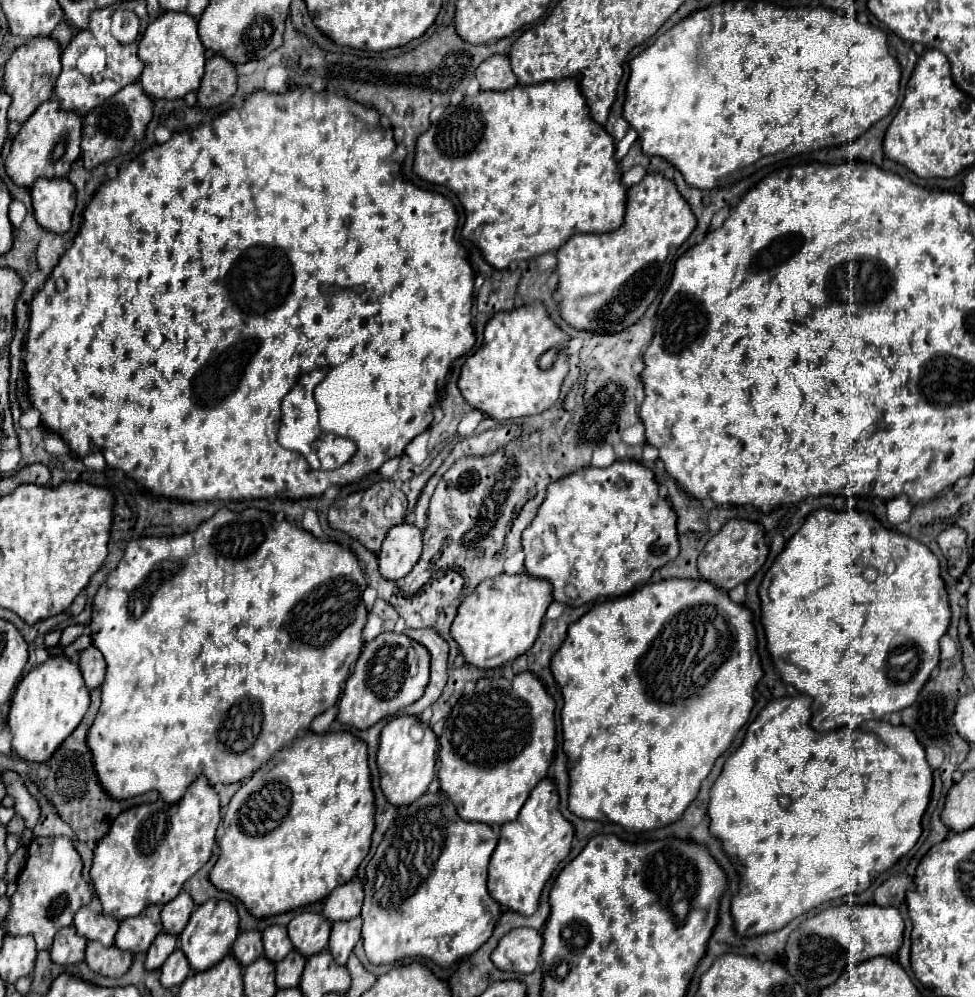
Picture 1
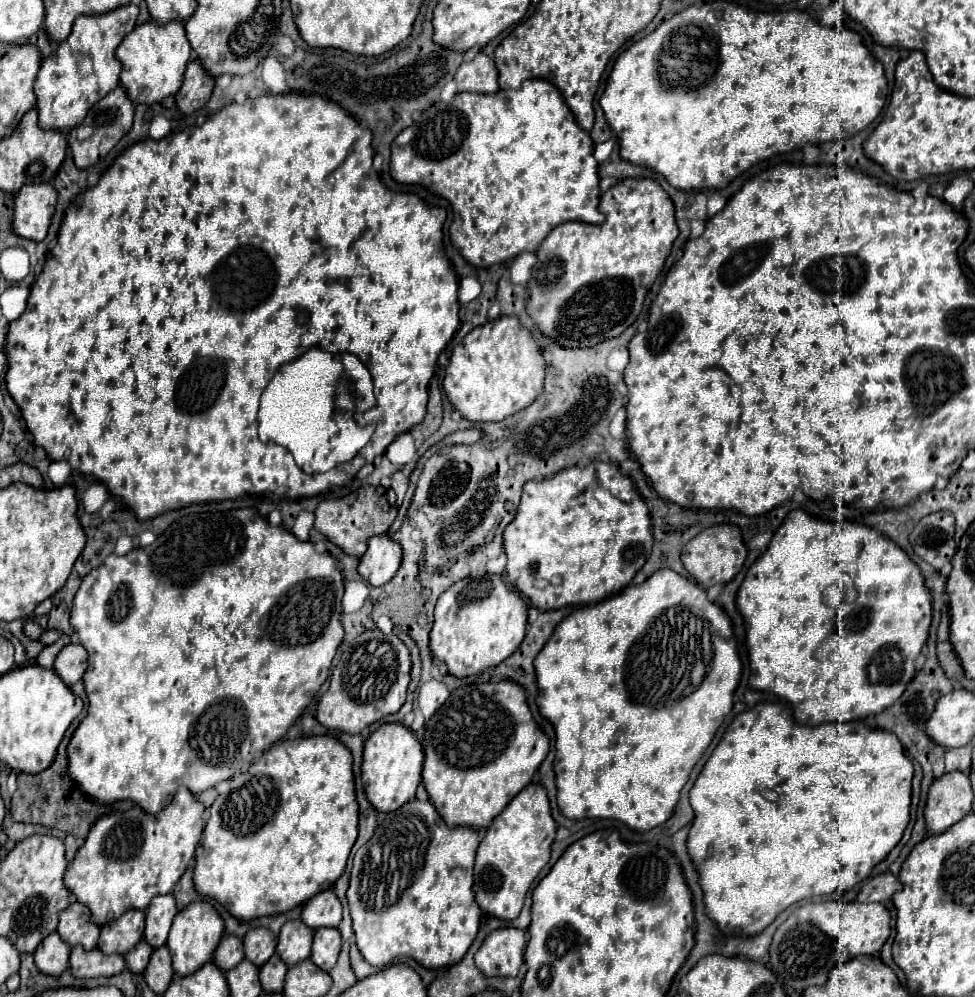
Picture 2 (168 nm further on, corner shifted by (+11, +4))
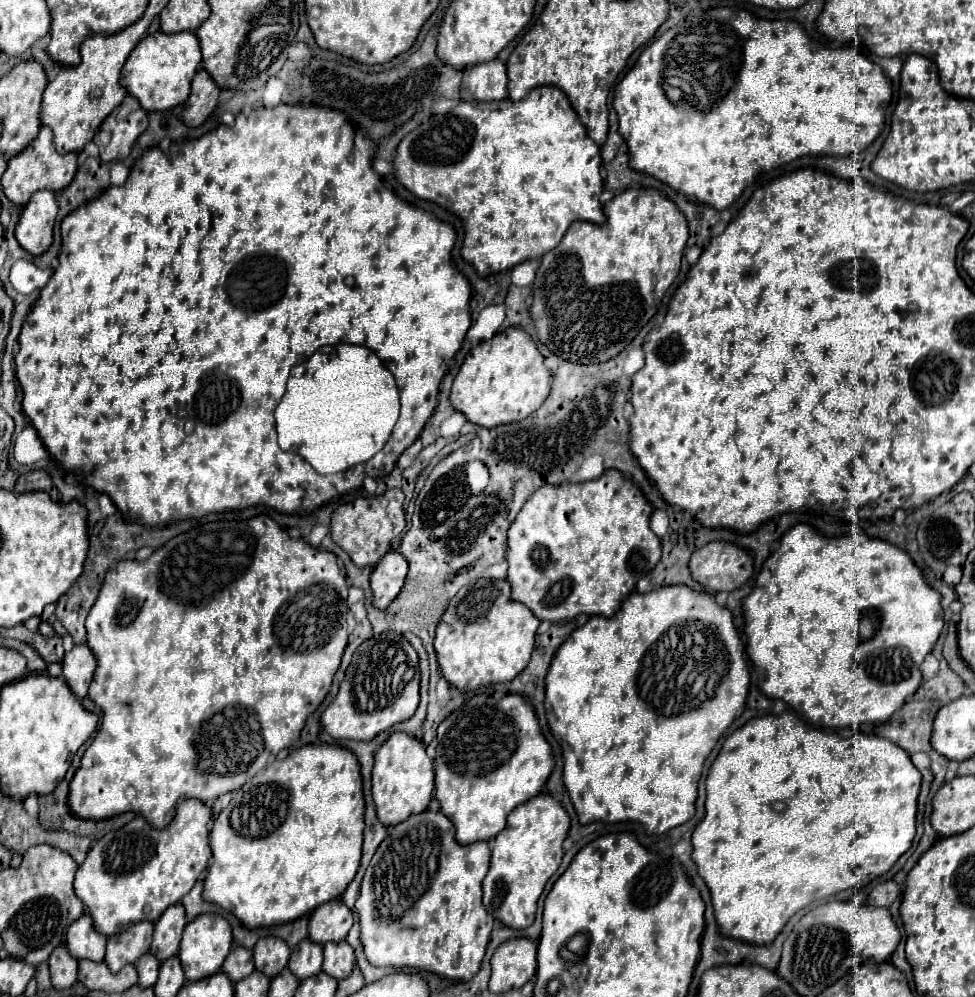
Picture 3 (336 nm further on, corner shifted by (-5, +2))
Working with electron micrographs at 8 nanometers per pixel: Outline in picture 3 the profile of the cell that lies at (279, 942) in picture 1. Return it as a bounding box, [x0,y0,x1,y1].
[254,937,290,977]

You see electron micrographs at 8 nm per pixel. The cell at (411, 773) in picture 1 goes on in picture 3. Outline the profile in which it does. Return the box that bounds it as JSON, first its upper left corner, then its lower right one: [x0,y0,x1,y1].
[372,733,434,825]

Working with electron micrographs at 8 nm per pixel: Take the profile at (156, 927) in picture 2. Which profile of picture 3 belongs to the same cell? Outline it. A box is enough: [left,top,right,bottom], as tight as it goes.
[150,903,186,961]

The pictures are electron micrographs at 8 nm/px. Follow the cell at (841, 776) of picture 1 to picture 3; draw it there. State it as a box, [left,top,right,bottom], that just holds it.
[692,711,922,945]

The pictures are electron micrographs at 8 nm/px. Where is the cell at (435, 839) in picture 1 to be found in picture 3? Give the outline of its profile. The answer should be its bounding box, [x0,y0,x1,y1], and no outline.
[356,811,494,981]

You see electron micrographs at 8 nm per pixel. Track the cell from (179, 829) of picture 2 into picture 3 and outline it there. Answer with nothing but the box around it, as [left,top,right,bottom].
[74,799,212,937]

